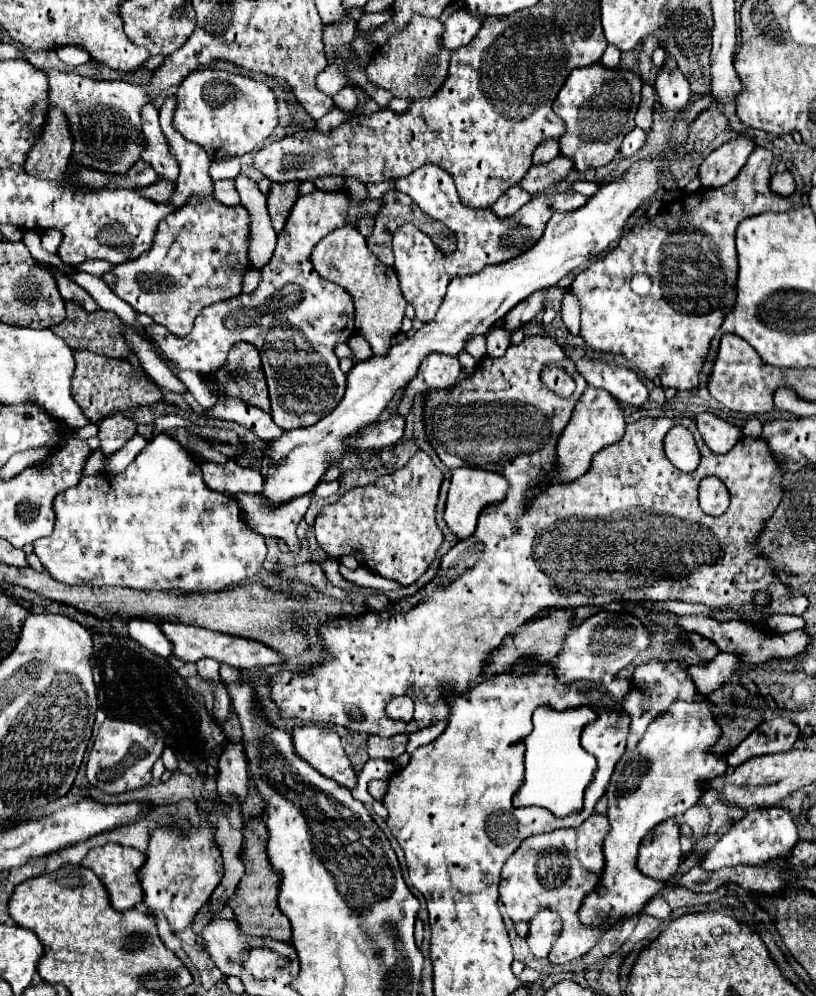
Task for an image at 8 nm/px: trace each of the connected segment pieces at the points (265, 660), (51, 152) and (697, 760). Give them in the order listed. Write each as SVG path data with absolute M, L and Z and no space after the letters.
M159 623L159 629L173 643L173 657L177 657L185 663L187 661L199 661L203 657L211 657L211 659L215 659L219 663L225 663L225 665L231 665L235 669L251 669L251 667L275 665L275 663L283 661L283 657L277 651L271 651L269 647L265 647L259 641L233 637L233 635L225 635L225 633L201 629L201 627L189 627L189 625L183 625L183 623Z
M55 107L49 109L49 125L41 143L27 157L27 173L35 177L55 181L65 173L67 161L73 153L73 137L69 130L67 115Z
M673 703L661 717L657 717L645 731L643 739L637 743L637 747L629 753L625 753L621 757L621 761L615 767L615 773L611 777L611 783L597 783L597 801L601 795L607 795L609 799L609 811L607 811L607 819L611 825L609 835L605 837L605 871L601 875L601 881L597 885L597 893L589 893L579 917L581 923L585 925L599 925L603 919L611 917L615 923L641 911L643 905L659 891L665 887L665 882L649 879L645 875L641 875L641 871L637 871L637 847L639 841L655 827L659 825L663 819L675 817L685 813L689 807L693 807L701 795L703 789L699 787L699 779L711 779L717 775L723 775L727 771L727 761L725 755L715 755L711 751L707 751L719 737L719 727L715 723L715 717L711 711L707 711L707 703Z

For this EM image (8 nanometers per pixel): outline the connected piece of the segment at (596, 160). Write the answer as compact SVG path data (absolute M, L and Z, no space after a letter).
M601 63L575 69L561 87L553 111L565 121L565 135L559 139L561 155L573 159L577 171L601 167L619 155L623 137L635 129L635 111L641 99L641 79L621 67L607 69Z

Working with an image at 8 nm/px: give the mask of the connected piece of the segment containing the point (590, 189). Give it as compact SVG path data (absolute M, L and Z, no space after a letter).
M575 181L573 189L577 193L583 193L583 195L591 197L591 195L595 195L599 191L599 183L595 183L595 181Z

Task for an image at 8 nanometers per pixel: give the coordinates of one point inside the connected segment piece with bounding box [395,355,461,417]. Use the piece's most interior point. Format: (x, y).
(437, 371)

